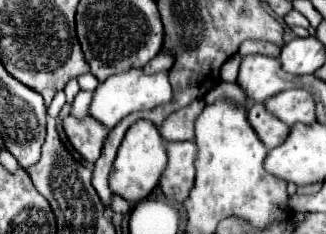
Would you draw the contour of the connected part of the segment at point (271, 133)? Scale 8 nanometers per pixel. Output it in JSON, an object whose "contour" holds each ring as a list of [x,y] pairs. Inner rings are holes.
{"contour":[[[262,102],[252,104],[252,108],[248,110],[248,118],[250,118],[250,124],[254,124],[258,138],[262,138],[262,142],[268,150],[282,144],[286,140],[286,136],[290,134],[290,126],[284,124],[274,114],[270,114]]]}

